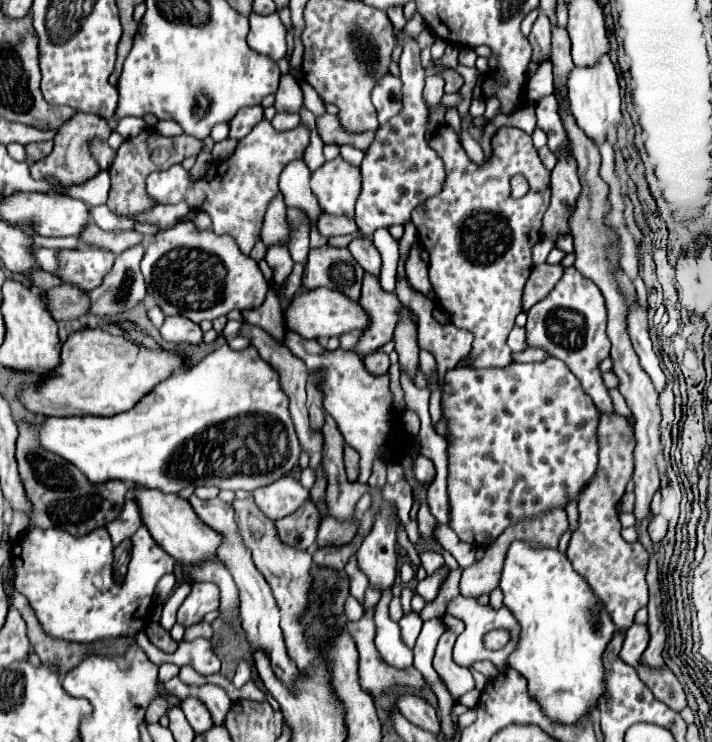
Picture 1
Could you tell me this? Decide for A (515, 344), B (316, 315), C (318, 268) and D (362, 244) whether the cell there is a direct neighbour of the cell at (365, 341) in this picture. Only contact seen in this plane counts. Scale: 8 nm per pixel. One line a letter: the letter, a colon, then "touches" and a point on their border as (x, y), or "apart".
A: apart
B: touches (364, 314)
C: touches (361, 287)
D: touches (372, 275)

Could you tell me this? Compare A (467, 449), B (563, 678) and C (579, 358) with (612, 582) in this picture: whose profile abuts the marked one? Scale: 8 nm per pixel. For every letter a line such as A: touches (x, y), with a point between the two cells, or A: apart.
A: touches (598, 457)
B: touches (592, 590)
C: touches (607, 413)

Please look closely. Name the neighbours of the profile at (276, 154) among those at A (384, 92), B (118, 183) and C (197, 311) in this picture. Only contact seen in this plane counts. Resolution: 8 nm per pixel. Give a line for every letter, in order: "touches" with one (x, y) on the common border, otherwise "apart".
A: apart
B: touches (149, 174)
C: touches (233, 241)

